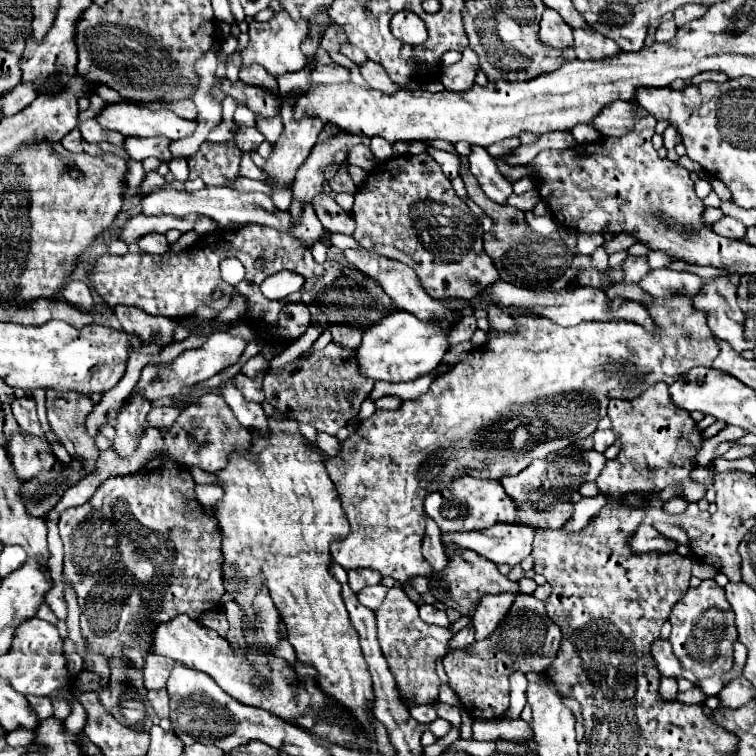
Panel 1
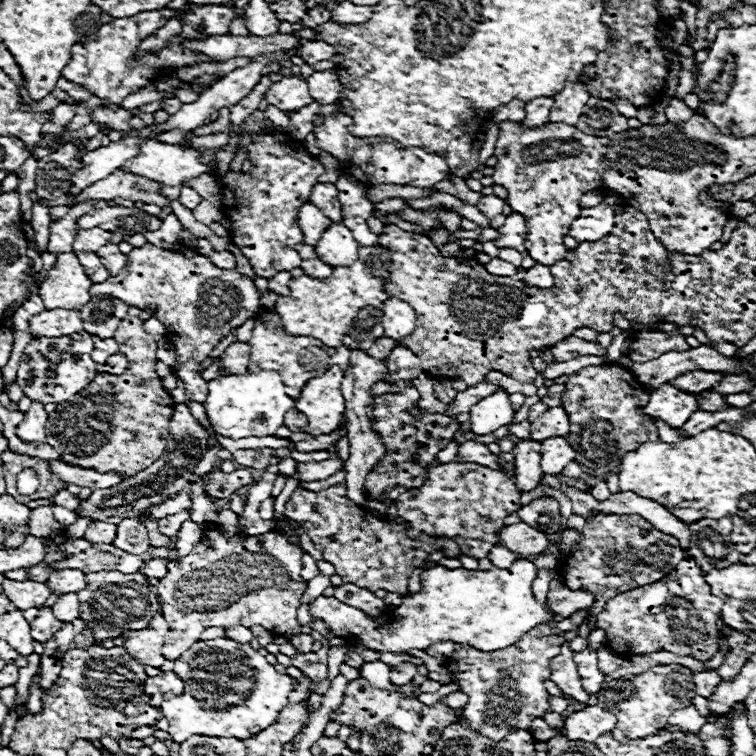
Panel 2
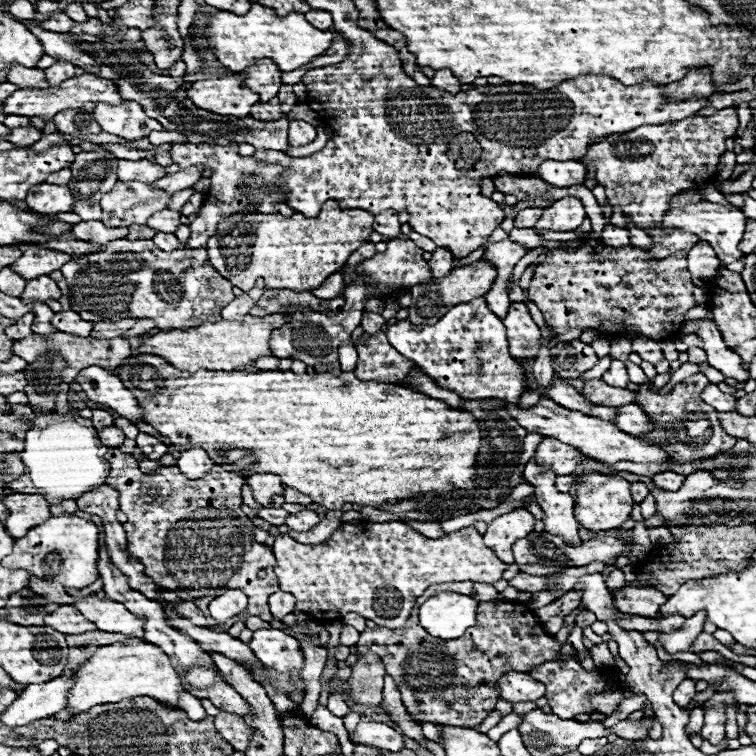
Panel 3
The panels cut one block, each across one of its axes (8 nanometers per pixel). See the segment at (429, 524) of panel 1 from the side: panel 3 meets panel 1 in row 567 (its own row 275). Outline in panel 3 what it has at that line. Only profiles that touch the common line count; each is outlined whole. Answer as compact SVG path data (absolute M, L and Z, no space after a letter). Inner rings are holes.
M436 248L432 252L432 260L428 262L430 272L434 278L442 278L444 274L448 274L452 270L452 252L444 250L444 248Z

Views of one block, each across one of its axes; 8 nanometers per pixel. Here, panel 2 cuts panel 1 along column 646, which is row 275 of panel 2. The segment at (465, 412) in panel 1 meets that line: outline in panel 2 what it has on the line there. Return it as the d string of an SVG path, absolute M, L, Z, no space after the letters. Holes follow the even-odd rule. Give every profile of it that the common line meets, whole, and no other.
M360 246L358 254L360 256L354 264L334 268L330 278L318 280L304 274L290 280L290 294L280 296L276 302L276 312L286 334L314 336L330 348L342 346L346 336L350 346L354 340L360 350L368 350L376 338L384 336L380 306L388 298L384 282L388 276L390 254L382 246Z

